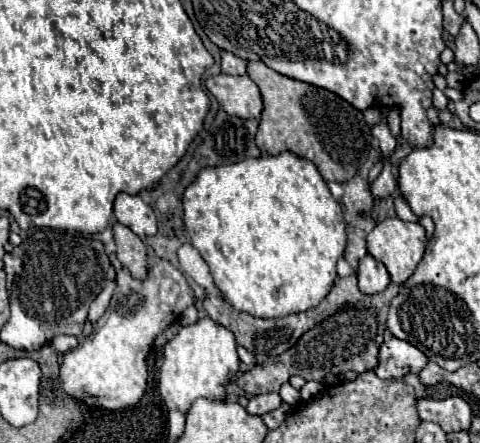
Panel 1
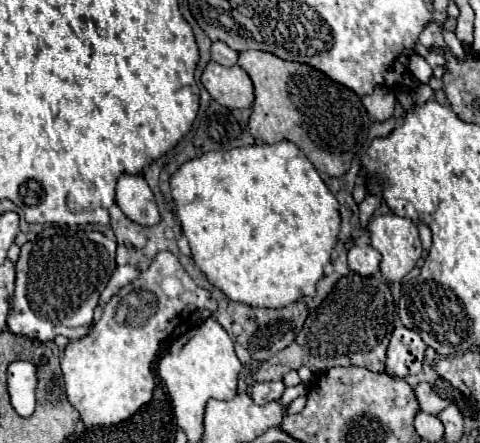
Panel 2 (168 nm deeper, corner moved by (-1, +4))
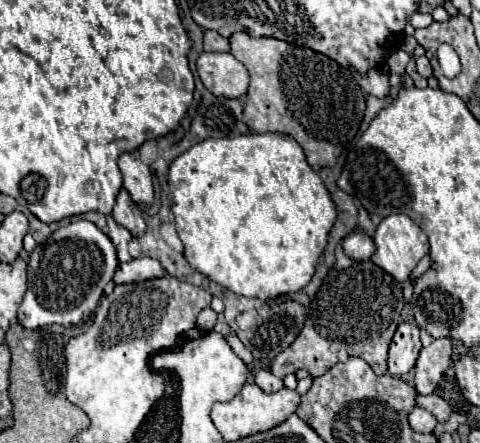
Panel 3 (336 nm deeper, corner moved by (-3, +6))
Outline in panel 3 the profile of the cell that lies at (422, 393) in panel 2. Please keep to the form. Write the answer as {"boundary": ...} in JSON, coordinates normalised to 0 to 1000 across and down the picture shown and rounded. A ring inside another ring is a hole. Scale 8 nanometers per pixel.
{"boundary":[[[904,767],[892,786],[879,786],[867,813],[867,880],[871,889],[900,889],[908,862],[917,862],[925,835],[942,822],[942,767]]]}

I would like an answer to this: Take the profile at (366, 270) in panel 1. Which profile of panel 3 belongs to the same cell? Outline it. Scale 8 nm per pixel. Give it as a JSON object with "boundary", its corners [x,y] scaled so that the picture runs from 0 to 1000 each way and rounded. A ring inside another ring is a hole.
{"boundary":[[[738,524],[717,542],[717,569],[733,587],[771,587],[775,573],[783,569],[783,555],[767,528]]]}

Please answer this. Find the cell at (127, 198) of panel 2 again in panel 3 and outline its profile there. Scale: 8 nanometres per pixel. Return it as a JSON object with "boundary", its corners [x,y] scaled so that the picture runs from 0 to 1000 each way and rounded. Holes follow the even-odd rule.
{"boundary":[[[263,343],[246,357],[246,375],[258,402],[258,424],[288,465],[313,465],[321,451],[317,397],[304,370],[292,366],[288,343]]]}

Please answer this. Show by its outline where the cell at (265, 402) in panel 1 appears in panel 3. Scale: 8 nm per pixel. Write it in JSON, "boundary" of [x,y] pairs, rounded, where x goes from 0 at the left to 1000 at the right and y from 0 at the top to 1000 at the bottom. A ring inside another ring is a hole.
{"boundary":[[[542,835],[529,853],[533,853],[533,871],[538,871],[546,885],[554,885],[554,889],[563,889],[563,885],[579,885],[583,876],[592,876],[588,858],[575,853],[563,835]]]}

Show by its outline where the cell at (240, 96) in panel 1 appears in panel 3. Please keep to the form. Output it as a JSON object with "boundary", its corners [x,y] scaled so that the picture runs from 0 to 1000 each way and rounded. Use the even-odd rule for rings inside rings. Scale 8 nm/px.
{"boundary":[[[425,117],[413,126],[408,158],[413,158],[421,190],[446,217],[508,221],[517,212],[521,167],[513,149],[496,140],[483,122]]]}

